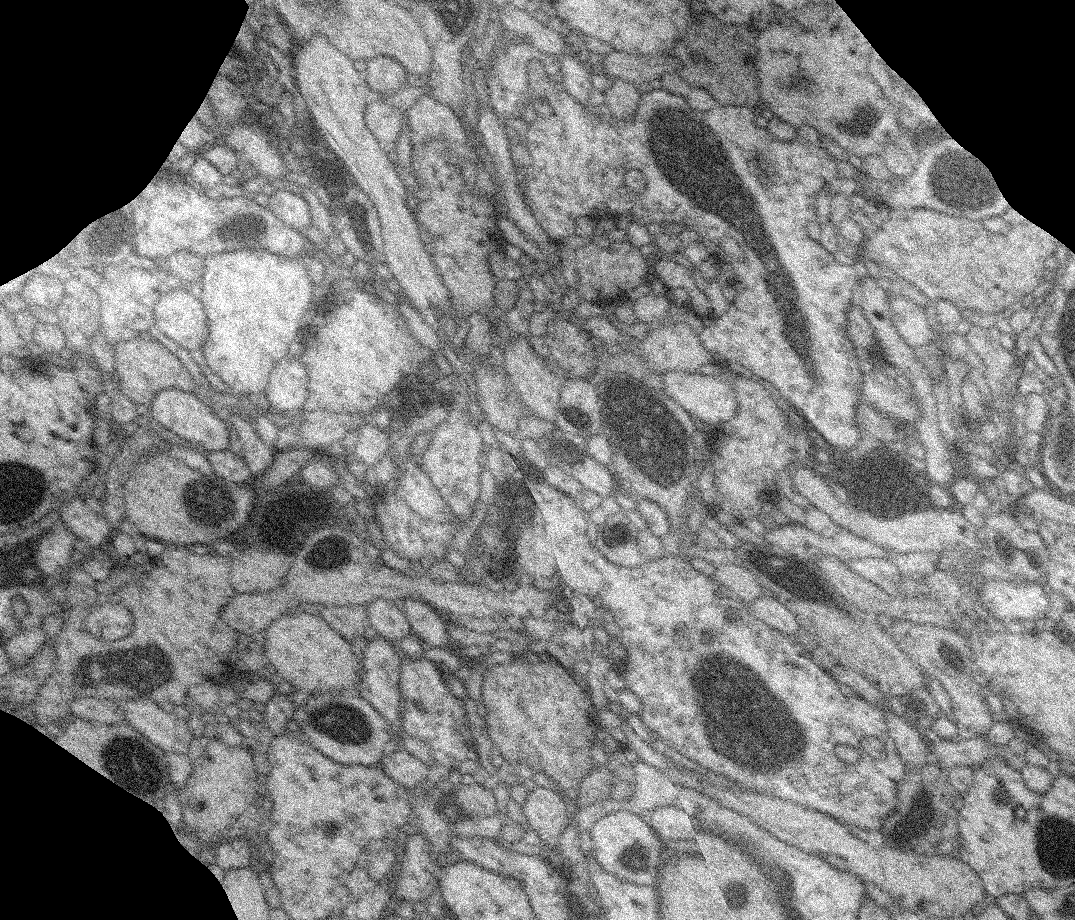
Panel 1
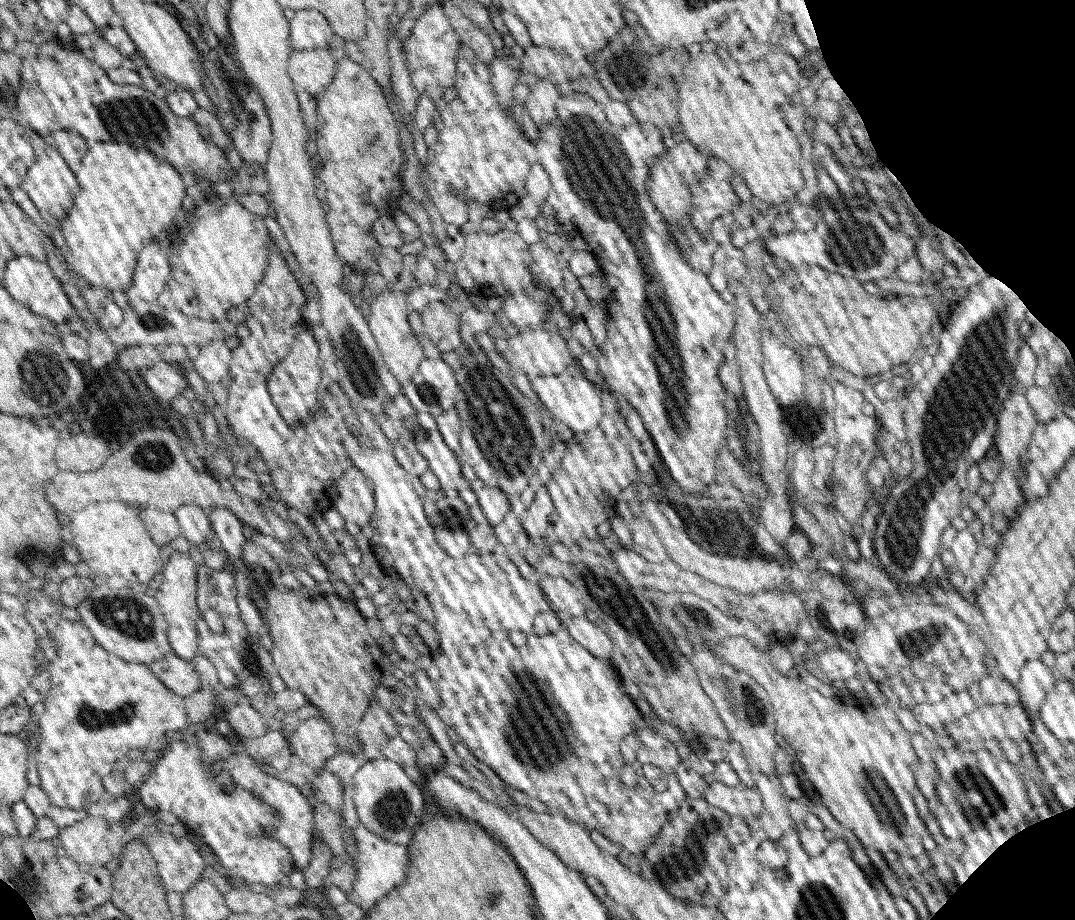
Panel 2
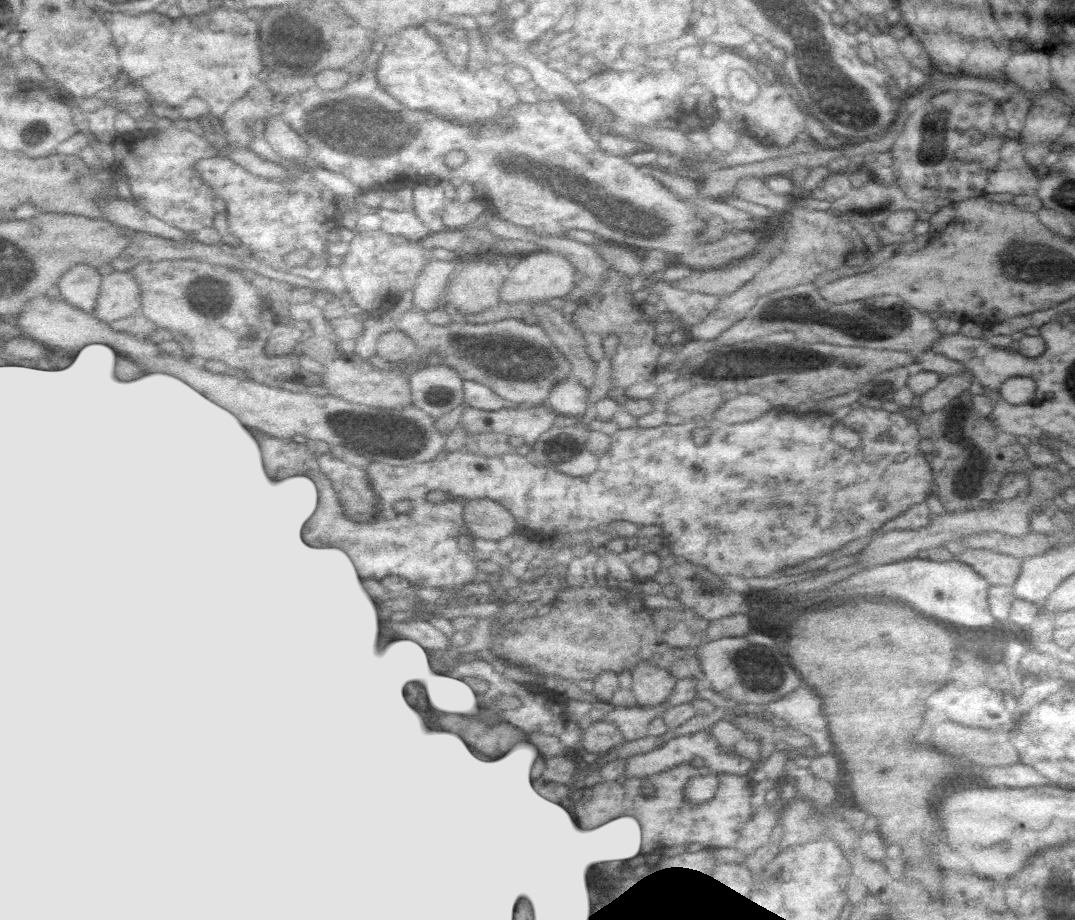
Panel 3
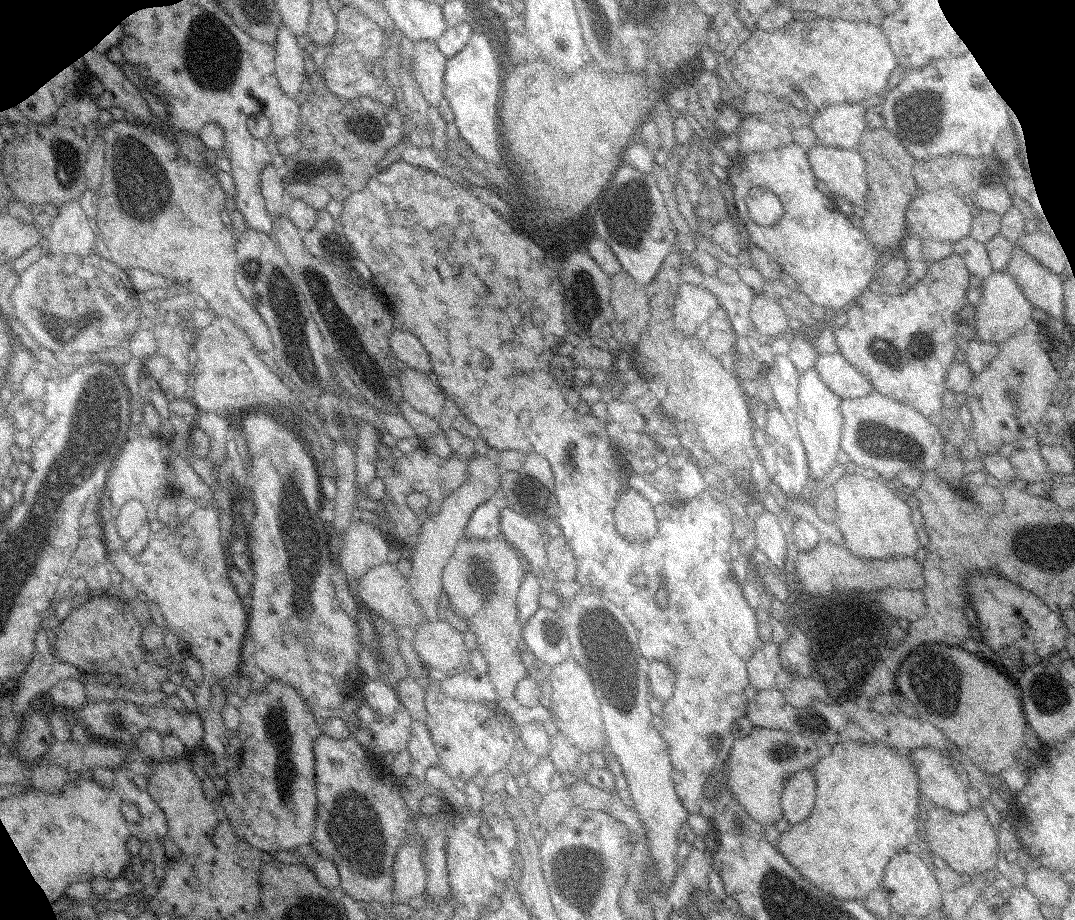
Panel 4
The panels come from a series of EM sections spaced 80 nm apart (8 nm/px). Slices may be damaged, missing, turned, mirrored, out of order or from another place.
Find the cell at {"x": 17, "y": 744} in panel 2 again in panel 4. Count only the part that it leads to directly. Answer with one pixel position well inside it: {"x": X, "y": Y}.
{"x": 1004, "y": 310}

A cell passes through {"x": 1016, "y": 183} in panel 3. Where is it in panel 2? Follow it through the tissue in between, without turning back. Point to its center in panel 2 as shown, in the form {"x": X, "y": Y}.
{"x": 954, "y": 707}

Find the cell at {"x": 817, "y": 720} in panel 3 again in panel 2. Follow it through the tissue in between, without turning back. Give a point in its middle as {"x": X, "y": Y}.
{"x": 380, "y": 869}

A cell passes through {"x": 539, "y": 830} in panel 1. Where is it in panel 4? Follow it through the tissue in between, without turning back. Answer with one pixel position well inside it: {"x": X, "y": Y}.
{"x": 694, "y": 303}

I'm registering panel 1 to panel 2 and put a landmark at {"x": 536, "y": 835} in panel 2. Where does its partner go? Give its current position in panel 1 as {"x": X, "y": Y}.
{"x": 766, "y": 826}

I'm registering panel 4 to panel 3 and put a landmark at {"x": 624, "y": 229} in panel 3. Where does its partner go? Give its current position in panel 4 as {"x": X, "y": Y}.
{"x": 313, "y": 549}

